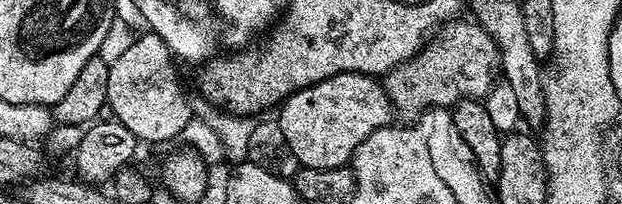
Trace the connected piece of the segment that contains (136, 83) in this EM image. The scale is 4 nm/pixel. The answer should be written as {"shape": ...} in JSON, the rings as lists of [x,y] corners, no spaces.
{"shape":[[[147,31],[136,36],[131,47],[110,66],[106,106],[140,142],[176,140],[193,118],[188,94],[181,87],[174,64],[174,54],[165,41],[156,33]]]}

